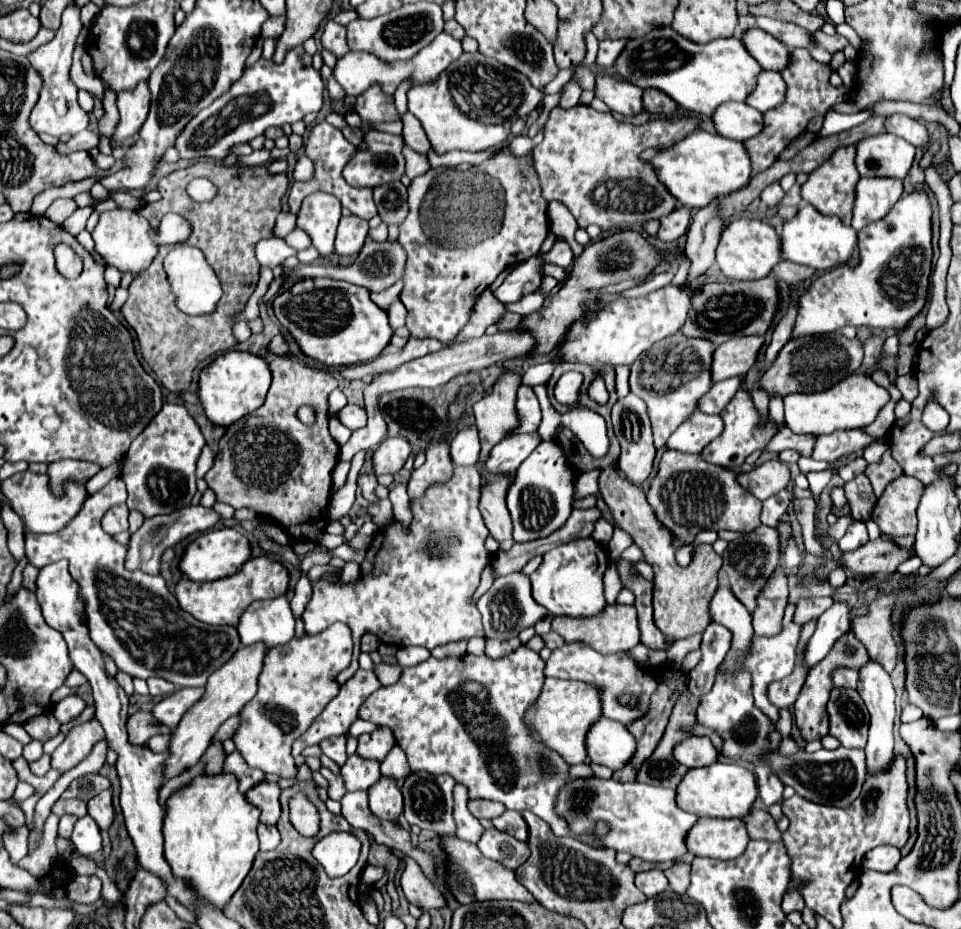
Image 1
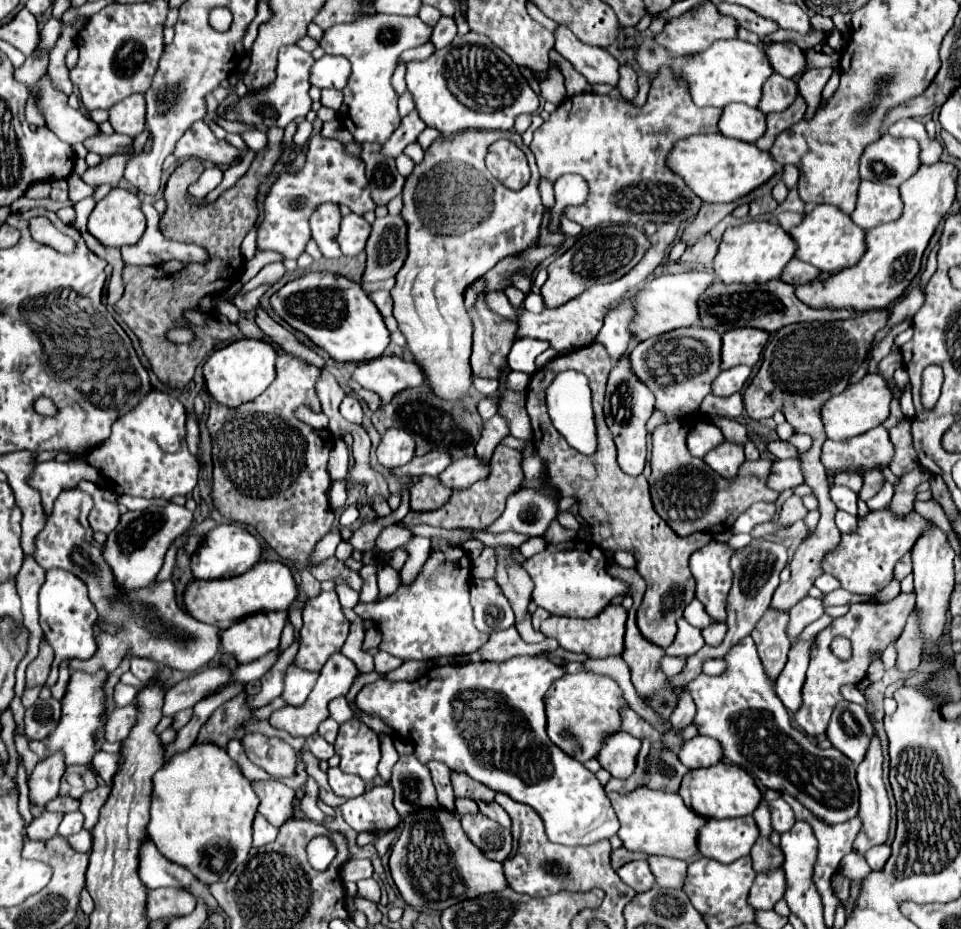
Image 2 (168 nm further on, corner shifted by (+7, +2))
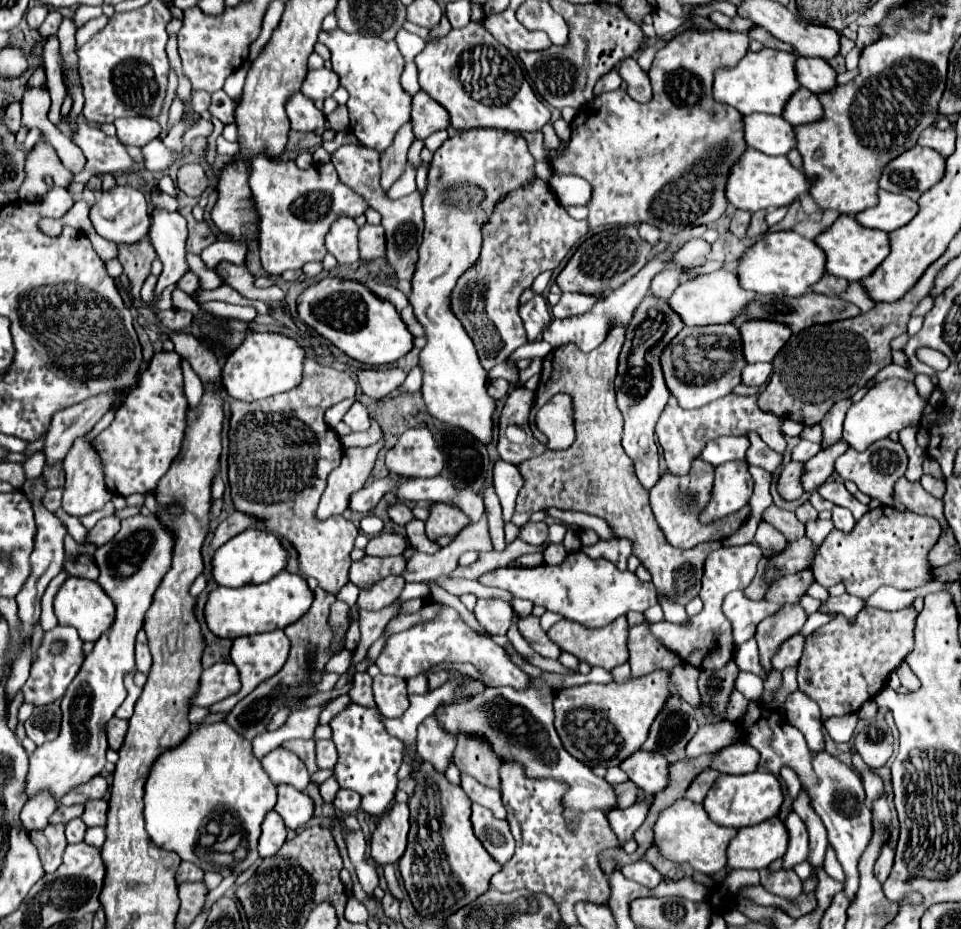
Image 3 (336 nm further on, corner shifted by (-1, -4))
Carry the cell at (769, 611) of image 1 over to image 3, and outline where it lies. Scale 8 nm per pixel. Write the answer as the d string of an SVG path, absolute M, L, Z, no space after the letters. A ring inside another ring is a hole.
M796 633L796 635L788 637L788 641L784 641L784 643L776 649L776 653L774 653L774 657L772 657L772 667L778 669L778 671L784 671L786 667L796 665L798 659L802 657L804 641L806 641L806 637L804 637L802 633Z

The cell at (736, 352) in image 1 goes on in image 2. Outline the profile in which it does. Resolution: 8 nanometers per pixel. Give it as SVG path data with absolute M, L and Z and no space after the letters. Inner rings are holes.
M736 327L722 335L722 369L756 365L770 333L754 327Z

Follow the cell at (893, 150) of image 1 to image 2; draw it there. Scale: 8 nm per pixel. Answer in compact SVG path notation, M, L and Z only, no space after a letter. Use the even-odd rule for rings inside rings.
M886 133L882 139L866 147L860 159L860 177L900 187L920 165L920 145L916 139L898 139Z

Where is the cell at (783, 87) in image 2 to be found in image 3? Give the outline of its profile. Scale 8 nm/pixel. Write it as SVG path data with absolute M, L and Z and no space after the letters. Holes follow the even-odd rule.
M800 87L790 99L788 105L784 105L782 117L790 123L790 125L802 125L808 121L816 121L822 117L822 109L820 109L820 101L816 99L816 95L804 87Z

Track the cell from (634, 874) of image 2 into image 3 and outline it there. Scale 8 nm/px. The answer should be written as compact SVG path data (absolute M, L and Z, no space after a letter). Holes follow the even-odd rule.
M640 859L632 865L624 865L622 875L630 881L636 881L636 883L648 887L648 889L654 889L662 881L662 875L646 859Z

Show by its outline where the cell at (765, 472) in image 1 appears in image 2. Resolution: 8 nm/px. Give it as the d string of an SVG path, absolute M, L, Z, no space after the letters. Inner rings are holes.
M800 457L794 459L786 459L786 461L774 461L774 471L768 479L768 485L776 491L786 491L786 489L794 489L798 485L804 483L804 477L800 471Z

